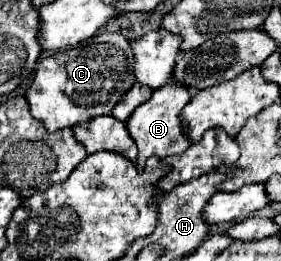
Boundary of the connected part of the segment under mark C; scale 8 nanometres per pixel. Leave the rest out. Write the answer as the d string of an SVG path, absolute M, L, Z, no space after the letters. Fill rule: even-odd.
M99 33L79 47L43 57L29 87L31 115L39 119L49 133L75 127L97 115L109 115L135 85L133 59L131 41L121 33Z

